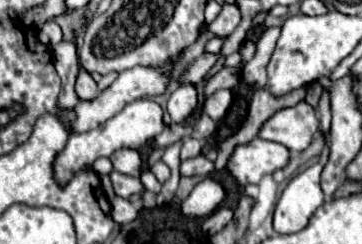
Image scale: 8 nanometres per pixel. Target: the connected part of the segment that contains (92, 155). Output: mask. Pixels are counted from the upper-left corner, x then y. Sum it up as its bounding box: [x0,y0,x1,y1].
[55,99,165,185]

